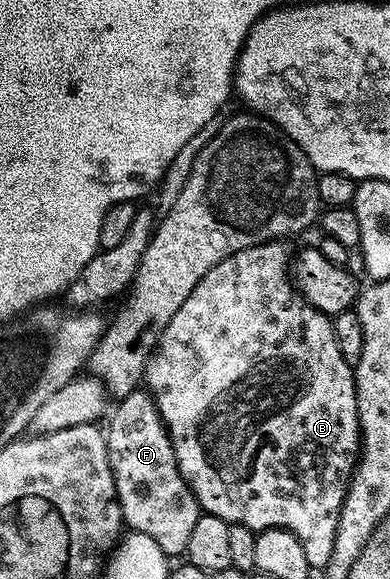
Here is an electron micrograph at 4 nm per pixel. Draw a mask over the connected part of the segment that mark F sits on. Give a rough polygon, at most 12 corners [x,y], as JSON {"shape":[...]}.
{"shape":[[145,388],[105,431],[133,533],[185,555],[200,507]]}

